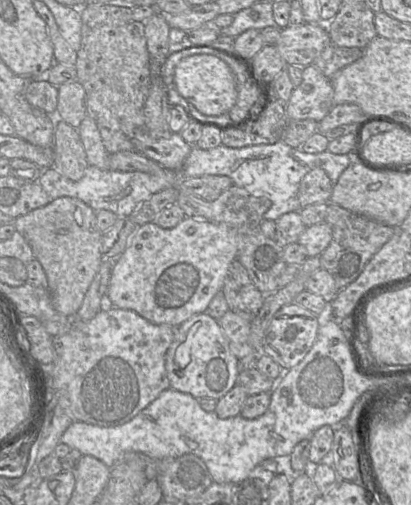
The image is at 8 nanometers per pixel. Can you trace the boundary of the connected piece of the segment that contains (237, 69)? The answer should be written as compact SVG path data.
M193 46L191 48L184 48L184 59L196 54L210 54L214 55L228 64L234 78L237 90L237 100L235 105L228 112L231 120L239 120L243 118L251 107L257 102L259 92L256 85L250 79L247 71L241 63L230 57L226 52L212 48L210 46Z

